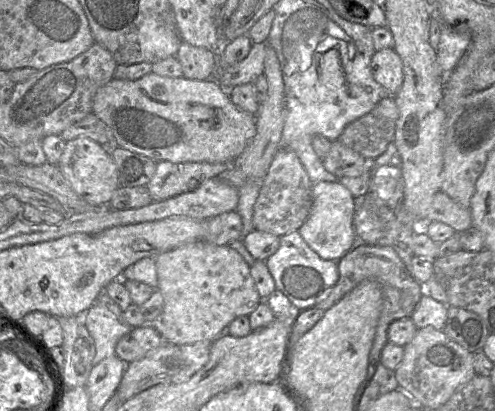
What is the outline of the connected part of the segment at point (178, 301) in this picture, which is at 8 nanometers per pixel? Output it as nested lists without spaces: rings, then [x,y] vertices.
[[[195,241],[195,242],[187,243],[185,245],[180,246],[180,247],[177,247],[173,250],[161,253],[158,256],[156,256],[154,259],[155,259],[155,267],[156,267],[157,280],[158,280],[158,285],[157,285],[156,289],[158,289],[160,291],[160,293],[162,294],[162,296],[163,296],[164,306],[163,306],[163,311],[159,316],[159,321],[158,321],[158,318],[157,318],[156,321],[153,324],[147,324],[147,325],[155,325],[156,330],[158,331],[161,338],[163,339],[163,342],[165,342],[165,343],[169,343],[169,344],[173,344],[173,345],[189,345],[189,344],[194,344],[194,343],[197,343],[197,342],[200,342],[200,341],[213,342],[214,340],[216,340],[218,338],[221,330],[224,327],[228,326],[234,319],[236,319],[239,316],[247,316],[248,317],[248,315],[251,314],[257,308],[257,306],[262,302],[262,299],[259,296],[259,294],[256,290],[254,281],[253,281],[253,279],[250,275],[249,265],[245,262],[245,260],[243,260],[243,258],[238,254],[238,252],[236,252],[235,250],[229,248],[227,245],[218,246],[218,245],[210,244],[206,241]]]

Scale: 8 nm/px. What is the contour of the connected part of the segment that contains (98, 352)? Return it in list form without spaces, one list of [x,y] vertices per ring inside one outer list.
[[[97,303],[82,316],[82,321],[95,345],[92,367],[103,359],[115,355],[119,339],[133,329],[124,320],[118,320],[106,307]]]

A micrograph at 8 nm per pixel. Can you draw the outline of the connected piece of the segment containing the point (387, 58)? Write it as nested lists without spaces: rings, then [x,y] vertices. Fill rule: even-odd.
[[[393,48],[375,51],[370,62],[374,80],[395,96],[403,83],[402,60]]]

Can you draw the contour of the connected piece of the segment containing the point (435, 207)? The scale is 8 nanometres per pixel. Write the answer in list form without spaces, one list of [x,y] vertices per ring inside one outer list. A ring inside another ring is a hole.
[[[438,191],[433,196],[425,223],[429,221],[447,224],[456,232],[462,232],[472,227],[470,207],[461,206],[442,191]]]

